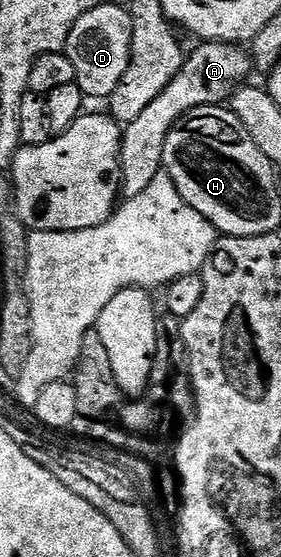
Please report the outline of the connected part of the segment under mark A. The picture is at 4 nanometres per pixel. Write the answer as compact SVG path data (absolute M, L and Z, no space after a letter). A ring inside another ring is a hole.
M202 42L191 54L189 51L188 57L183 61L180 72L172 80L172 84L168 84L168 88L164 88L164 92L160 92L160 96L156 96L156 100L152 100L152 104L148 104L148 108L144 108L144 113L136 116L136 120L125 123L122 131L120 160L118 161L121 197L128 199L140 196L140 192L144 192L144 188L148 188L148 184L152 184L152 180L156 180L156 176L163 173L164 144L168 140L168 132L175 122L185 118L186 113L190 110L201 106L221 106L229 103L234 96L234 91L249 79L246 78L249 74L252 74L252 63L249 53L241 45L229 42Z

